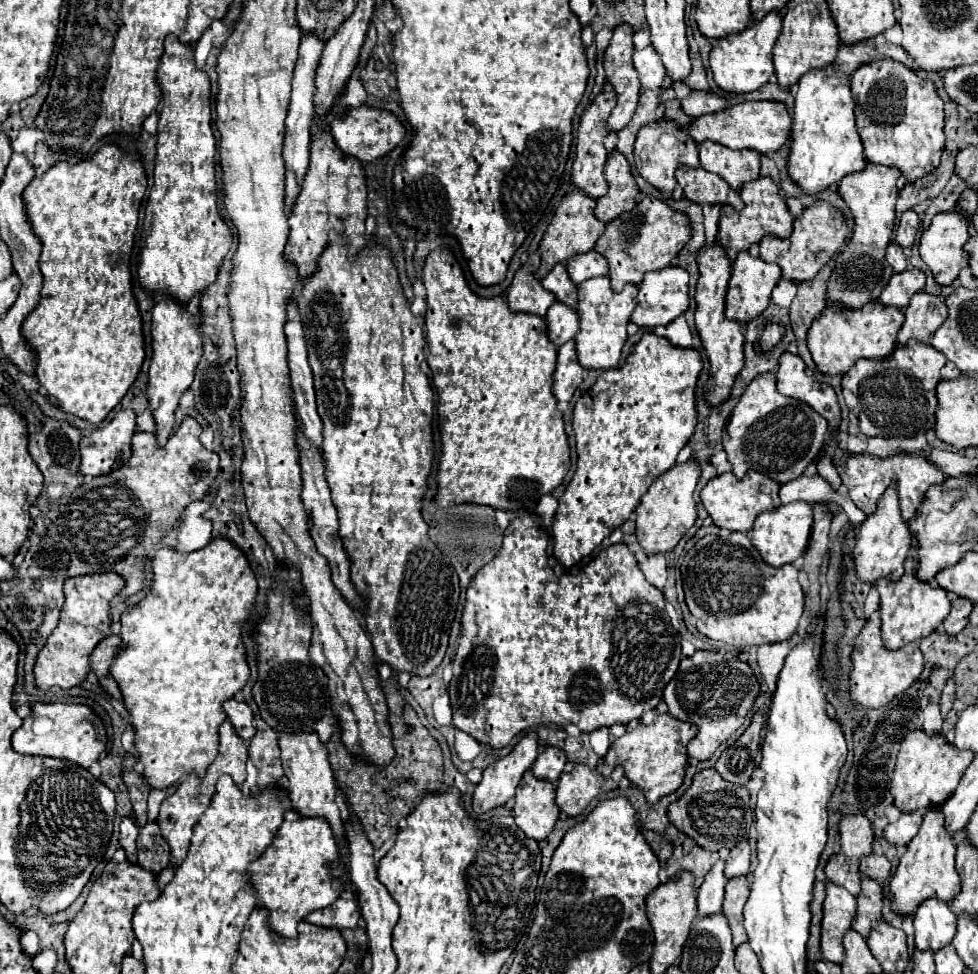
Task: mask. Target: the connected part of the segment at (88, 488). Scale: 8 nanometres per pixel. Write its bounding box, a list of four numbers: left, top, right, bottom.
[57,418,219,596]

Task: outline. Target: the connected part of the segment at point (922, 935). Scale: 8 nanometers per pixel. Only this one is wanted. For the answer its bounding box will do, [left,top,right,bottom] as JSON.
[915,902,957,952]

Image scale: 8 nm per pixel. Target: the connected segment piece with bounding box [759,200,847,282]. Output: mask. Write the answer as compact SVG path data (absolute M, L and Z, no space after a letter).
M819 200L813 206L805 208L799 218L795 218L793 234L787 240L767 236L761 240L759 258L765 262L775 262L781 268L781 274L785 280L793 282L805 282L811 280L847 242L847 224L839 210L835 210L831 204Z

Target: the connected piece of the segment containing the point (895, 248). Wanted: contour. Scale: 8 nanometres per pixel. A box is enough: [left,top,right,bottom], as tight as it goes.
[887,242,907,272]

